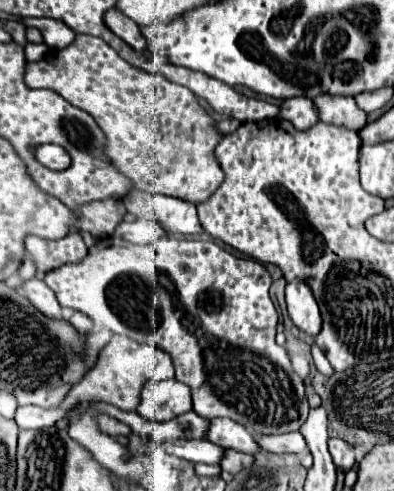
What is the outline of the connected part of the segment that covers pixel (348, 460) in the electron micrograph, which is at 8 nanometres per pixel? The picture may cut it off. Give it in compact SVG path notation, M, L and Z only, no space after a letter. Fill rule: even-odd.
M332 438L332 440L328 440L328 450L330 450L330 456L332 456L332 462L334 462L336 470L348 472L352 468L352 464L354 464L354 448L348 442Z

